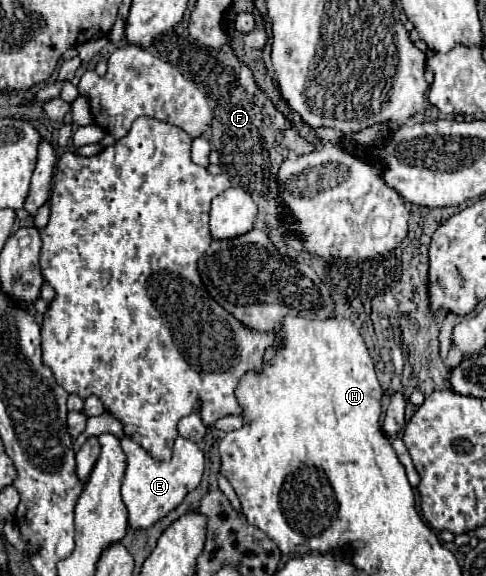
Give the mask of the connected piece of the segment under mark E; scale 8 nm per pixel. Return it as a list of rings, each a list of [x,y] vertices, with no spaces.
[[[124,437],[120,445],[128,457],[128,467],[122,483],[122,499],[128,509],[130,527],[144,529],[154,525],[166,513],[176,509],[184,501],[184,497],[200,485],[204,473],[204,453],[194,441],[176,437],[170,461],[156,461],[148,451],[142,449],[142,445],[134,443],[134,439],[130,437]]]

